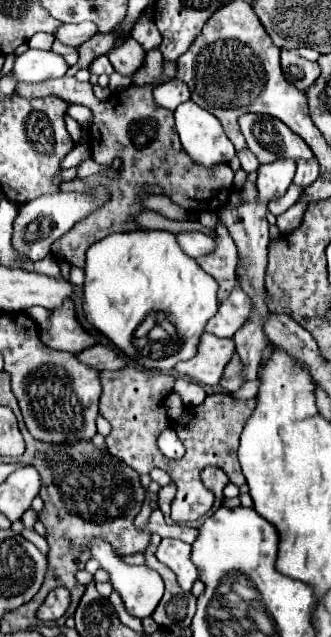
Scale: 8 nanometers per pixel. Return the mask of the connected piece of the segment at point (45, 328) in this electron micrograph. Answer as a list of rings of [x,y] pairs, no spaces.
[[[64,299],[62,307],[50,311],[50,317],[42,323],[38,335],[46,347],[58,351],[70,351],[70,353],[78,353],[96,343],[94,337],[88,335],[78,325],[74,305],[70,299]]]

